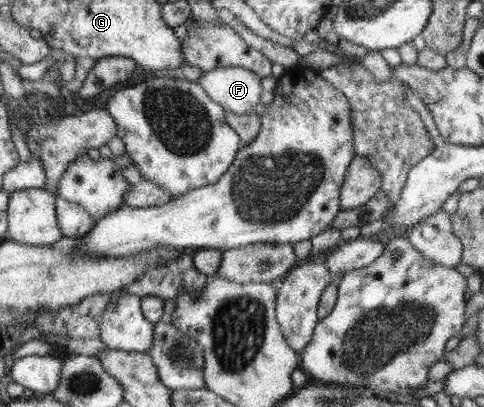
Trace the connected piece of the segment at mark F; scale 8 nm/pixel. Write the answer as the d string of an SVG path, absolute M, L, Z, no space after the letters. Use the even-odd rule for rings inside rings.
M227 67L203 71L198 82L225 111L245 114L254 111L260 103L263 94L261 79L251 70Z

